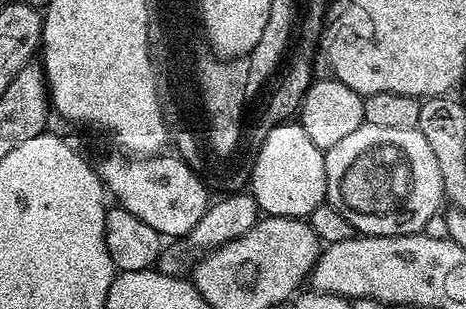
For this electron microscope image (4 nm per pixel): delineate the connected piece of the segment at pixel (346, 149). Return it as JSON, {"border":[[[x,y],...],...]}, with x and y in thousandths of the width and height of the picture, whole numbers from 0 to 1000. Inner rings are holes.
{"border":[[[777,398],[773,417],[747,430],[738,456],[697,479],[695,498],[700,654],[738,689],[747,728],[755,728],[770,764],[895,761],[910,748],[918,709],[951,667],[936,495],[927,495],[918,456],[895,417],[830,417],[826,405]]]}

